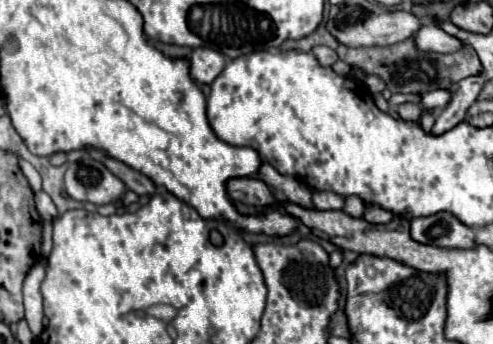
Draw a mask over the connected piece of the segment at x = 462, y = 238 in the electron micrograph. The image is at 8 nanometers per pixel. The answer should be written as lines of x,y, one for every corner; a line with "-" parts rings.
447,211
429,217
413,217
410,222
410,234
419,243
445,249
477,247
475,229
461,223
455,215

